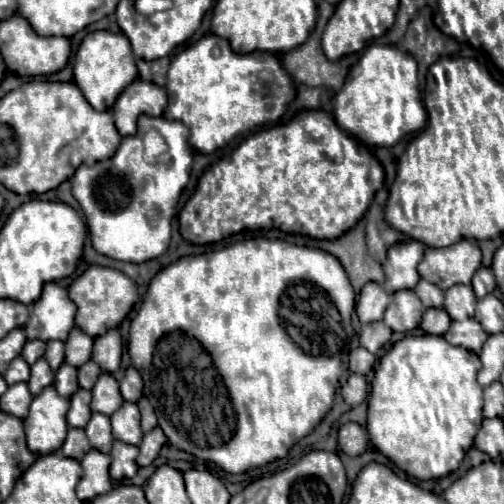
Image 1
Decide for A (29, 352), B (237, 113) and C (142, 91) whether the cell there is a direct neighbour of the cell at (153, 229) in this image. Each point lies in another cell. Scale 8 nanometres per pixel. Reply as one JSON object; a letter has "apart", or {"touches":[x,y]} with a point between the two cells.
{"A":"apart","B":{"touches":[186,126]},"C":{"touches":[136,123]}}

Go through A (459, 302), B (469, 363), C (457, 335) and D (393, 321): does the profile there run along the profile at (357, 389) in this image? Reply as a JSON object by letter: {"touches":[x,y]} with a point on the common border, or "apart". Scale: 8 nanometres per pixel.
{"A":"apart","B":{"touches":[369,390]},"C":"apart","D":"apart"}

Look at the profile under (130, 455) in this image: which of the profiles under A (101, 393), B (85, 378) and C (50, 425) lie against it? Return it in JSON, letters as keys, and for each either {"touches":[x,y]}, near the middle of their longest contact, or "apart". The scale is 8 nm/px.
{"A":"apart","B":"apart","C":"apart"}

